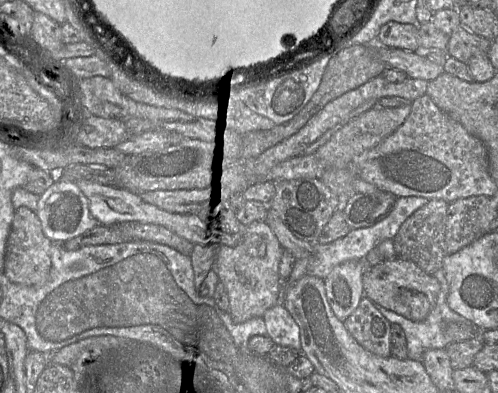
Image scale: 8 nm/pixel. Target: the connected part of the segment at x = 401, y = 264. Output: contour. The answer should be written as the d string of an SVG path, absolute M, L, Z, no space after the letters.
M395 257L370 266L363 273L363 288L365 296L372 302L411 321L421 322L435 307L440 284L433 275L426 273L415 263Z

